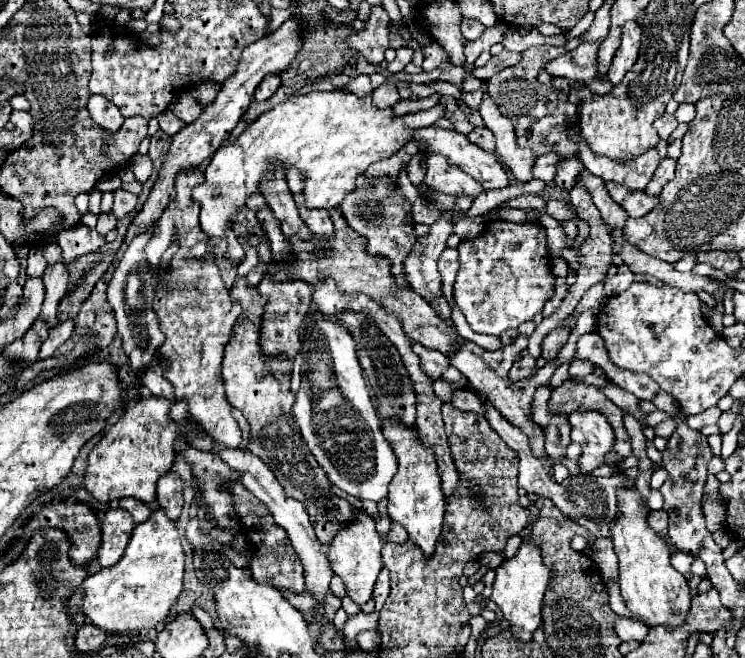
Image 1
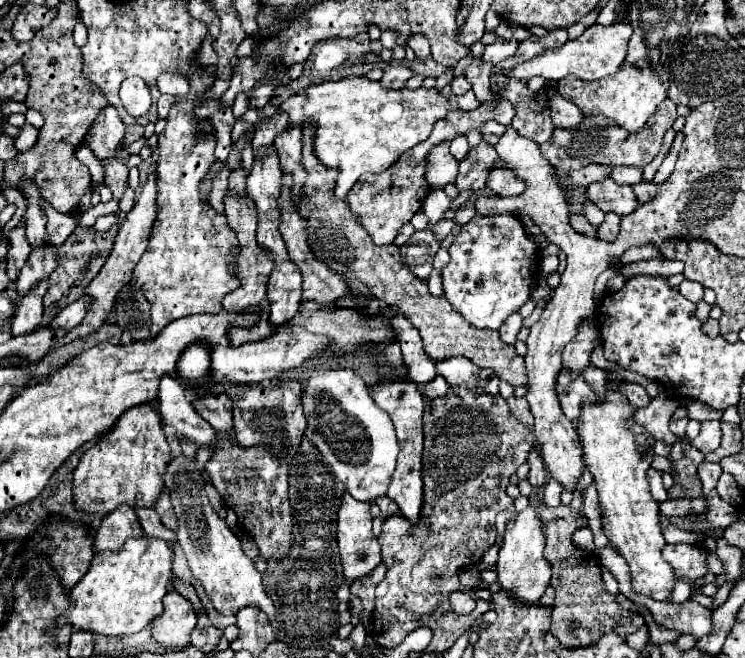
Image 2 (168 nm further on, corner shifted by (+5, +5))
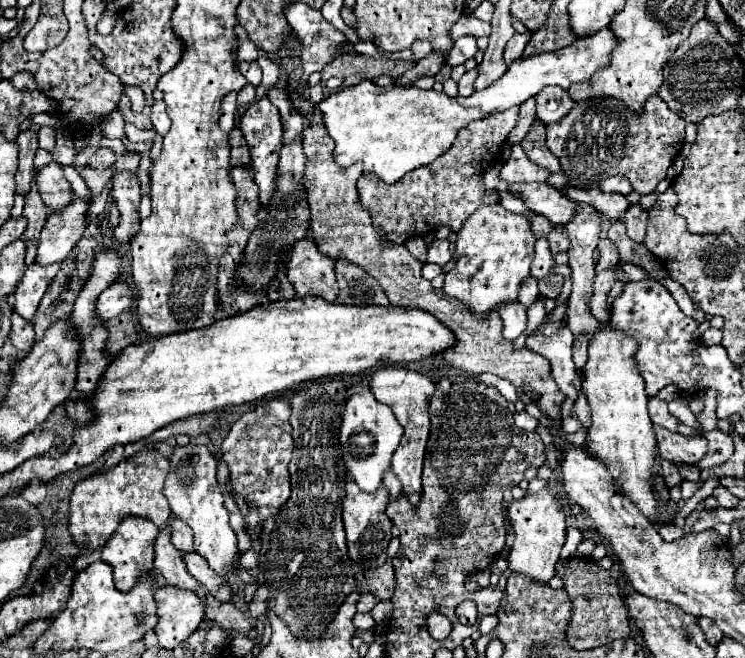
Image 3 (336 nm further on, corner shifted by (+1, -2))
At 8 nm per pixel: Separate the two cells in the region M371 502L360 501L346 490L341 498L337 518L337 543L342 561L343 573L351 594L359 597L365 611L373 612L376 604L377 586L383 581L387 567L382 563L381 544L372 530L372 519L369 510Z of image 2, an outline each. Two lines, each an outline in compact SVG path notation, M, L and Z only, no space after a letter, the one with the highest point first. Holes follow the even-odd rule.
M346 490L341 498L337 518L337 543L346 580L354 580L368 575L382 562L381 544L372 530L372 519L369 510L371 502L360 501L352 497Z
M381 562L381 564L377 565L368 575L347 581L349 589L351 589L351 594L361 599L365 611L374 611L377 586L383 581L386 573L387 567Z

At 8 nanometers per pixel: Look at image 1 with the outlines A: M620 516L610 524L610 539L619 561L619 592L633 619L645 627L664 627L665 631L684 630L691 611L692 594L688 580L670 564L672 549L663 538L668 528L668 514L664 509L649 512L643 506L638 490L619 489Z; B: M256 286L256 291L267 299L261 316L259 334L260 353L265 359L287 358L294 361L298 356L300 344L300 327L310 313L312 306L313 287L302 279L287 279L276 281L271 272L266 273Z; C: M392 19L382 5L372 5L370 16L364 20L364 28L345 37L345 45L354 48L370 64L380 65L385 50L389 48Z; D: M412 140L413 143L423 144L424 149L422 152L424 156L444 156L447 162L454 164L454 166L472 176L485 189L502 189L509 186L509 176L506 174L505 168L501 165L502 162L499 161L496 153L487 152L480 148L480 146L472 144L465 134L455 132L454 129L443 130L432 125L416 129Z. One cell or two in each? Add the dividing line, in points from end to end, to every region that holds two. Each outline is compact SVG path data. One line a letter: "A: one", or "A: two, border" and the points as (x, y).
A: two, border (648, 511), (646, 515), (647, 525), (662, 536)
B: one
C: one
D: one

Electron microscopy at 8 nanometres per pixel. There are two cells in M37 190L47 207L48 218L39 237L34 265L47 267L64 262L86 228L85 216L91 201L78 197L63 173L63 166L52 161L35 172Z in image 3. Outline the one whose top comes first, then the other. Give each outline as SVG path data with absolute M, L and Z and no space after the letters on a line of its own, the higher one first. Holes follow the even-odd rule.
M52 161L35 172L37 190L47 207L48 215L66 210L73 203L76 193L63 173L63 166Z
M75 195L73 203L69 205L66 210L60 210L59 212L54 212L53 214L48 215L39 237L34 265L47 267L50 265L60 264L67 259L68 254L71 253L71 249L74 248L75 244L77 244L77 241L81 239L81 235L85 231L85 216L90 202L91 201L87 199L82 199Z

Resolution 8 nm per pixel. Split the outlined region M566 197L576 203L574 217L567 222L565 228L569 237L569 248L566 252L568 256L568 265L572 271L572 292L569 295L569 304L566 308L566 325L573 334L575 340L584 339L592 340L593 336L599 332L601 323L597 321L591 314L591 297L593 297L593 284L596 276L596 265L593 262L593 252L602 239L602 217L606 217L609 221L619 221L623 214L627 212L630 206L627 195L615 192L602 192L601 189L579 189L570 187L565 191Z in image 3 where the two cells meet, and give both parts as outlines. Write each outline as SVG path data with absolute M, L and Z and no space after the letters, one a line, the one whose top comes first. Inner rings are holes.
M568 186L565 195L574 203L584 203L593 207L601 217L606 217L611 222L622 219L630 206L627 195L602 192L601 189L579 189Z
M576 203L574 217L567 222L565 228L569 237L569 248L566 252L568 256L568 265L572 271L572 292L569 295L569 304L566 308L566 325L573 334L575 340L584 339L592 340L593 336L599 332L601 323L597 321L591 314L591 297L593 297L593 284L596 276L596 265L593 262L593 252L602 239L602 217L593 207L584 205L584 203Z

